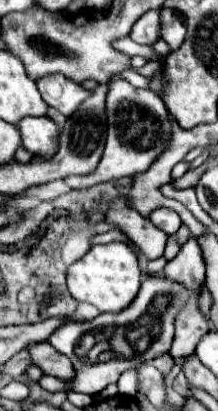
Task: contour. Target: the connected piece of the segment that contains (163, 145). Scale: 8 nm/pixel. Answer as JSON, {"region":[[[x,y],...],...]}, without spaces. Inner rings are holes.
{"region":[[[113,79],[107,85],[107,99],[105,99],[105,113],[107,113],[107,145],[99,167],[83,177],[67,177],[65,183],[71,189],[85,189],[97,183],[105,183],[119,177],[133,177],[145,173],[159,155],[167,149],[171,141],[171,121],[169,111],[163,99],[151,89],[137,89],[131,87],[125,79]]]}

